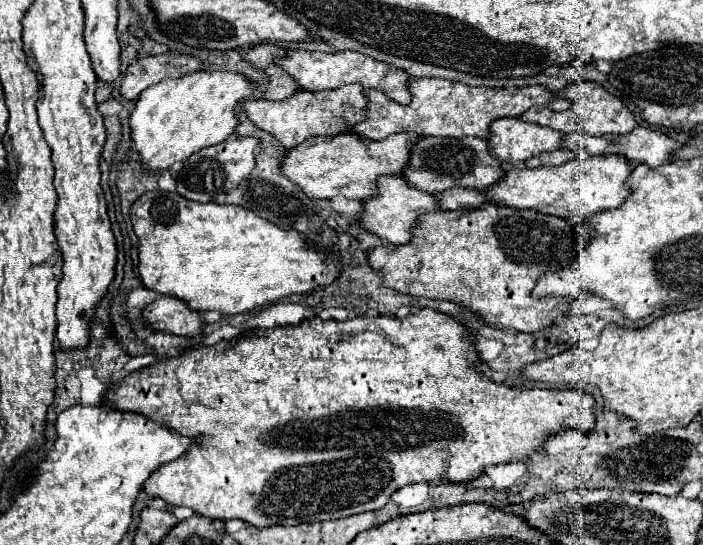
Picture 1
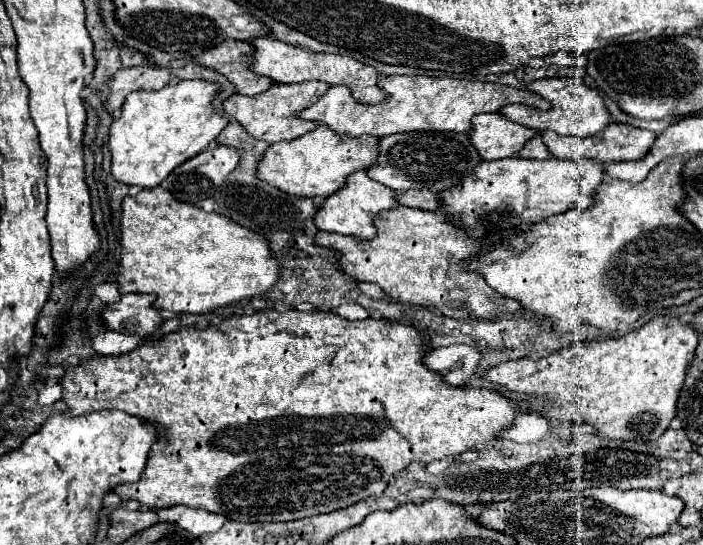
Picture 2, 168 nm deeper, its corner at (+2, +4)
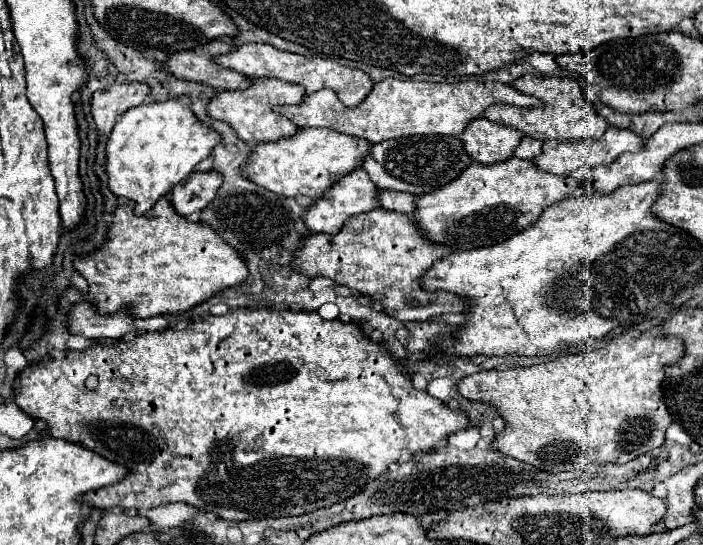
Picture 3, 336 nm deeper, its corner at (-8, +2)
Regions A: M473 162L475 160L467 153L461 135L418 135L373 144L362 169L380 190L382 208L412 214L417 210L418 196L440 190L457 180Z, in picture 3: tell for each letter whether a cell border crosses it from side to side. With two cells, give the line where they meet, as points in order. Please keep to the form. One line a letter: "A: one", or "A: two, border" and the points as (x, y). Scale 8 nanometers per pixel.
A: two, border (380, 190), (410, 192), (416, 197)

